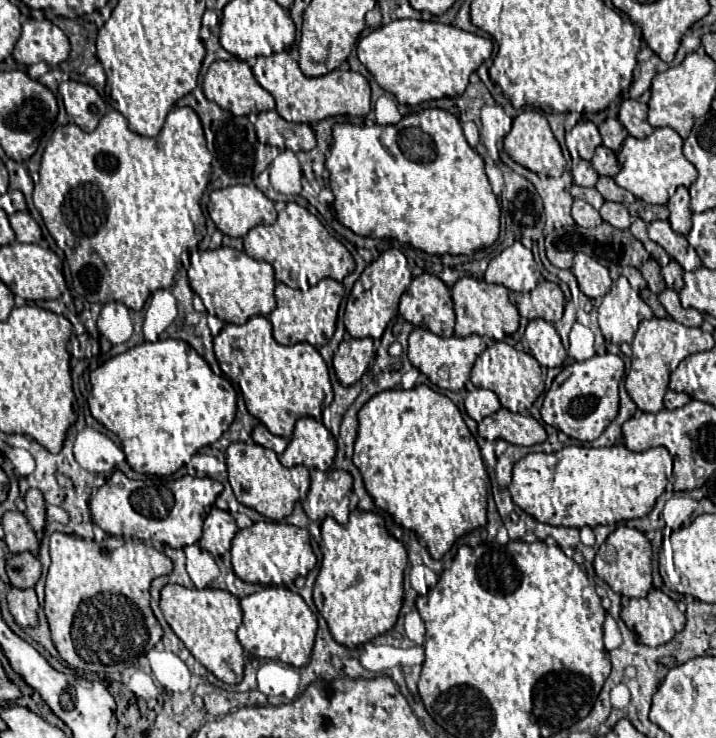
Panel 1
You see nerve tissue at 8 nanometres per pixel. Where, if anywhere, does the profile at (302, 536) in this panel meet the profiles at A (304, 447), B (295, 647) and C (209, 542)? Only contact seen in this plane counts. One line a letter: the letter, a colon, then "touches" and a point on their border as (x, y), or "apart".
A: apart
B: touches (279, 585)
C: touches (232, 540)

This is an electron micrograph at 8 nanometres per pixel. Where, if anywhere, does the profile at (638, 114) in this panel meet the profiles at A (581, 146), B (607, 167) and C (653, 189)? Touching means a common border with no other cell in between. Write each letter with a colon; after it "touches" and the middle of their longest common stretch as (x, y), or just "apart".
A: apart
B: apart
C: touches (643, 137)

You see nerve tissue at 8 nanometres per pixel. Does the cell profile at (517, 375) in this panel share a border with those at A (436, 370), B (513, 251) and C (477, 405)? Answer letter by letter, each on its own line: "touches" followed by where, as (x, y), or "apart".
A: touches (474, 364)
B: apart
C: touches (492, 391)

